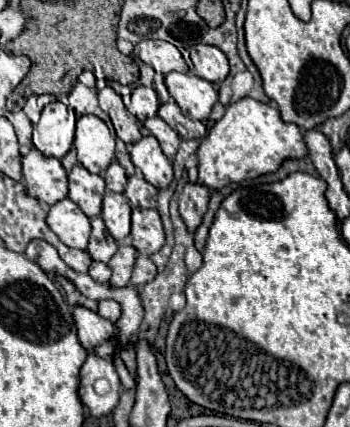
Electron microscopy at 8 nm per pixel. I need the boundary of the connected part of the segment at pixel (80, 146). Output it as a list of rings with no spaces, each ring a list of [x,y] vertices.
[[[79,117],[75,133],[79,163],[97,175],[103,175],[115,159],[115,137],[99,117]]]

